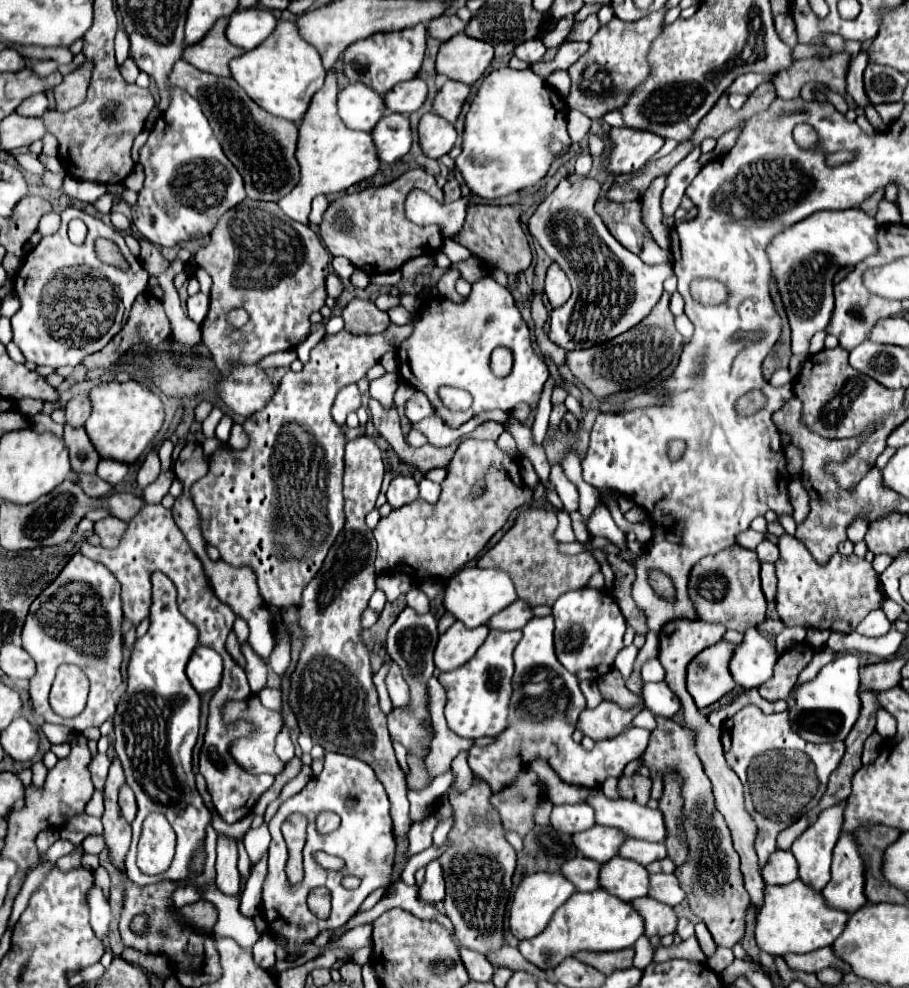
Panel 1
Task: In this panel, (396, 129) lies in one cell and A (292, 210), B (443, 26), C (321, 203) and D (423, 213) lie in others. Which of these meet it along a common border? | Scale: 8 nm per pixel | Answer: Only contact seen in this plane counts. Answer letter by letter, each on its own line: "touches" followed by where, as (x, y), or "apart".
A: touches (375, 148)
B: apart
C: apart
D: apart

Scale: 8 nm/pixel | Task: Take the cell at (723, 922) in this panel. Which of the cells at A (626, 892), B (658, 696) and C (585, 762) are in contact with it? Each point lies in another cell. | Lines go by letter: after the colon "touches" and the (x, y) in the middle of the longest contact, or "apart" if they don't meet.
A: apart
B: touches (664, 717)
C: touches (646, 746)

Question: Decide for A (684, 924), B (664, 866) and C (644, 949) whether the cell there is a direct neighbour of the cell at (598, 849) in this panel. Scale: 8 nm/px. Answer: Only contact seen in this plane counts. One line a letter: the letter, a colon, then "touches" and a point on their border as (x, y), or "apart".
A: apart
B: apart
C: apart

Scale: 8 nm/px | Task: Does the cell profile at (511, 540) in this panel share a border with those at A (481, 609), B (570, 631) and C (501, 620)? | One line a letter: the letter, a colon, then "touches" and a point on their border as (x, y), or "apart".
A: touches (506, 573)
B: touches (567, 591)
C: touches (526, 601)

